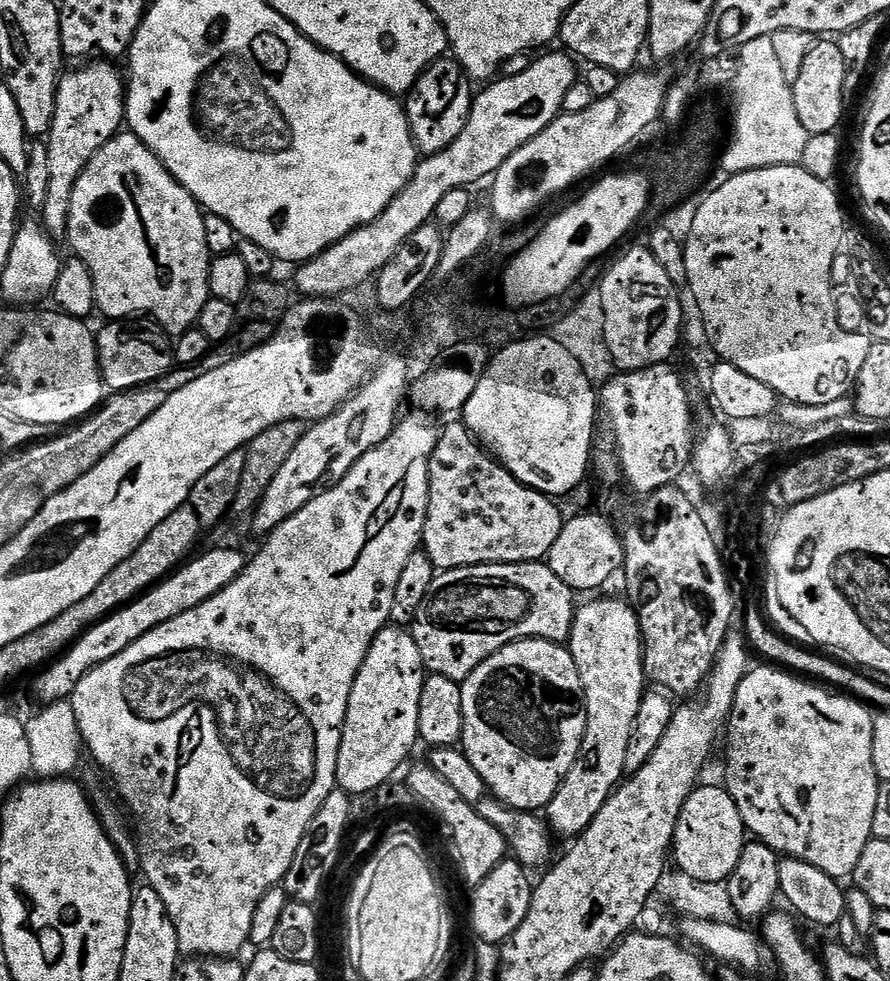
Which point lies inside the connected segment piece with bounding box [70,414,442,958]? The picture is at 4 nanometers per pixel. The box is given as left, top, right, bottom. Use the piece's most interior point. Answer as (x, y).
(171, 718)

